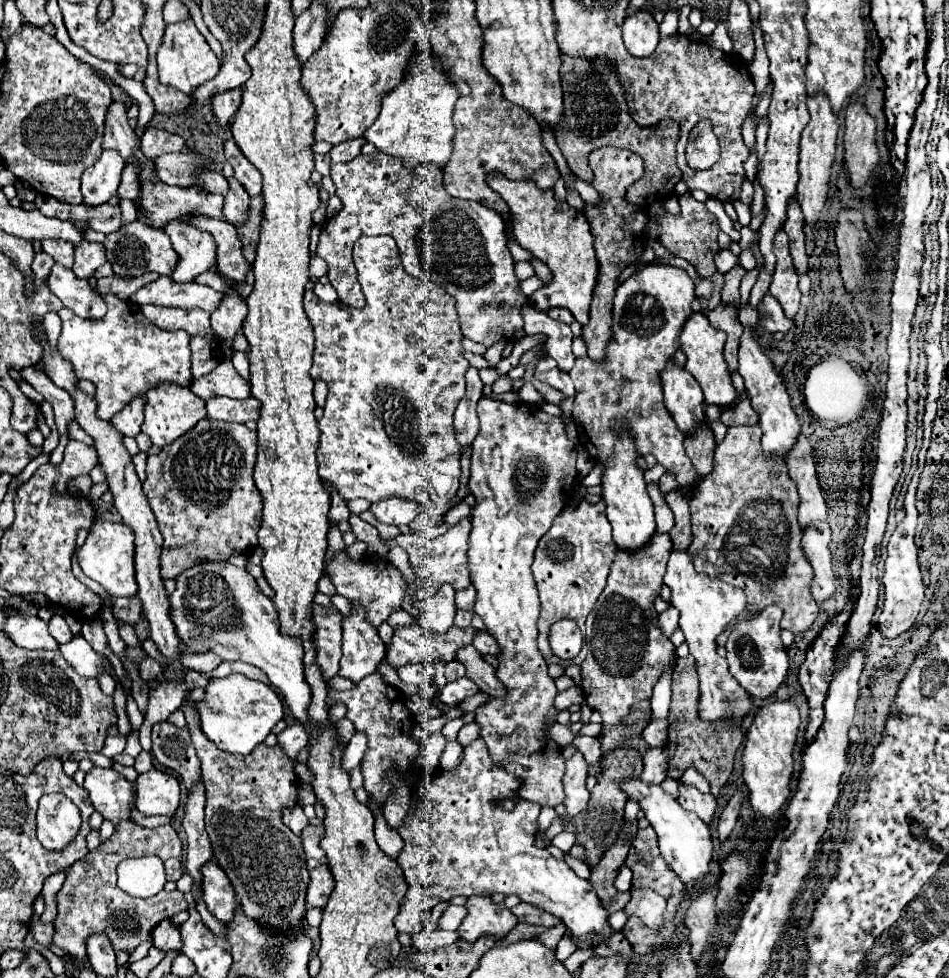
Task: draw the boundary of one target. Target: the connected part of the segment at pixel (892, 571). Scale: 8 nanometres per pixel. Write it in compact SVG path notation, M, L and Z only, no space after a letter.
M923 441L923 447L918 455L918 466L908 486L907 495L905 495L905 519L893 531L889 545L887 545L887 561L885 561L885 575L883 575L885 603L883 603L883 611L879 615L879 631L887 639L899 637L903 631L907 631L915 623L915 617L917 617L921 601L923 601L923 581L921 581L921 571L919 571L919 563L917 563L917 547L913 543L913 535L915 535L917 527L916 492L930 442Z

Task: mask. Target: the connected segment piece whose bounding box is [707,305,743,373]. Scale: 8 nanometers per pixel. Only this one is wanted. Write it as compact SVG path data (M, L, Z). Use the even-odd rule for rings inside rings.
M719 305L715 311L709 311L707 313L709 321L727 333L727 341L725 341L725 363L729 367L731 373L737 371L737 349L739 349L739 339L741 339L741 333L743 333L743 327L737 319L737 313L735 309L731 307L723 307Z

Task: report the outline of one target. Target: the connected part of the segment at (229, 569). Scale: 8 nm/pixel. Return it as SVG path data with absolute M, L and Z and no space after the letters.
M199 563L183 571L175 581L177 581L177 589L173 595L169 595L171 619L177 627L179 637L185 641L185 651L187 653L213 651L223 661L243 661L243 663L259 667L263 673L267 673L271 685L281 691L287 705L291 707L293 717L297 721L305 721L311 689L307 687L307 681L303 677L303 645L299 639L279 633L277 611L271 599L267 599L259 591L255 579L245 569L235 567L231 563Z

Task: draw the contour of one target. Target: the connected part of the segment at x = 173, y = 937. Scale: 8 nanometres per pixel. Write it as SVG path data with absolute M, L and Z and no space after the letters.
M165 919L163 923L159 923L153 929L153 947L161 949L163 953L169 951L181 951L181 935L179 935L179 927L173 927L169 919Z

